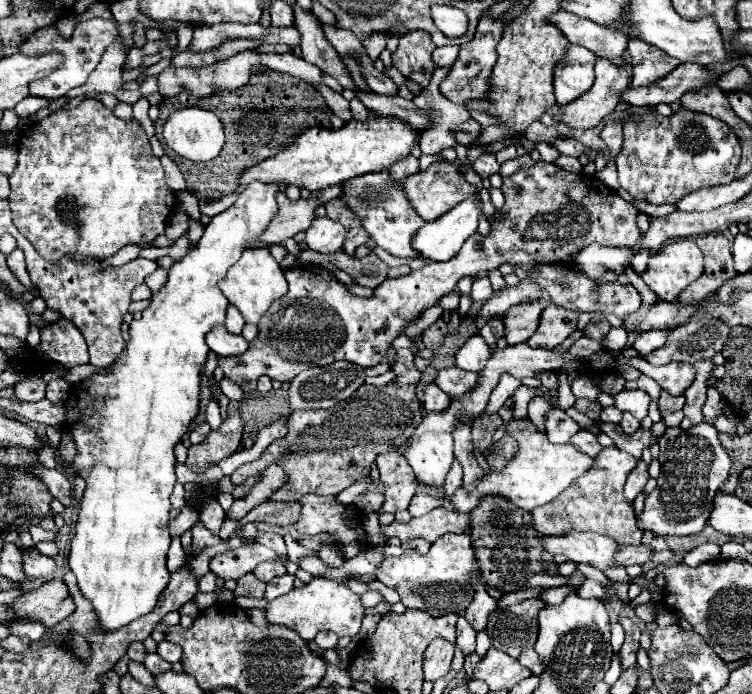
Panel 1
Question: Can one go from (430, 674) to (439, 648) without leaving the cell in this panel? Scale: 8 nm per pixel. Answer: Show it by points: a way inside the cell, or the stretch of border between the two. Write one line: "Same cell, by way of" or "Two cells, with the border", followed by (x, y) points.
Same cell, by way of (435, 661)

